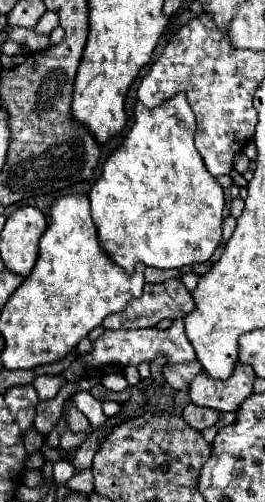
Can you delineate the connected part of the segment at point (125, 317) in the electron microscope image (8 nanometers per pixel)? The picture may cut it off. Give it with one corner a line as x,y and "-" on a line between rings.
168,279
162,283
146,283
144,291
138,299
132,299
126,309
108,315
102,321
104,329
142,329
142,327
154,327
162,319
182,319
190,311
194,311
194,299
192,293
184,287
182,279

